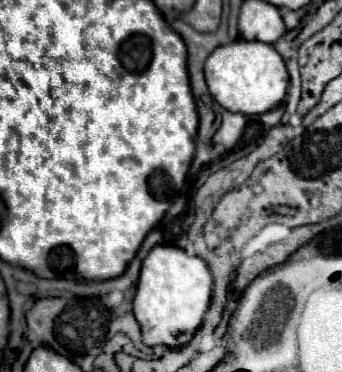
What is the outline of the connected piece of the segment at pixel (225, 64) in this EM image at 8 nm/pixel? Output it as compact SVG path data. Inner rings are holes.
M235 40L231 44L219 46L211 52L205 62L205 80L211 96L229 112L239 114L263 114L281 104L287 92L289 74L283 58L271 44Z

